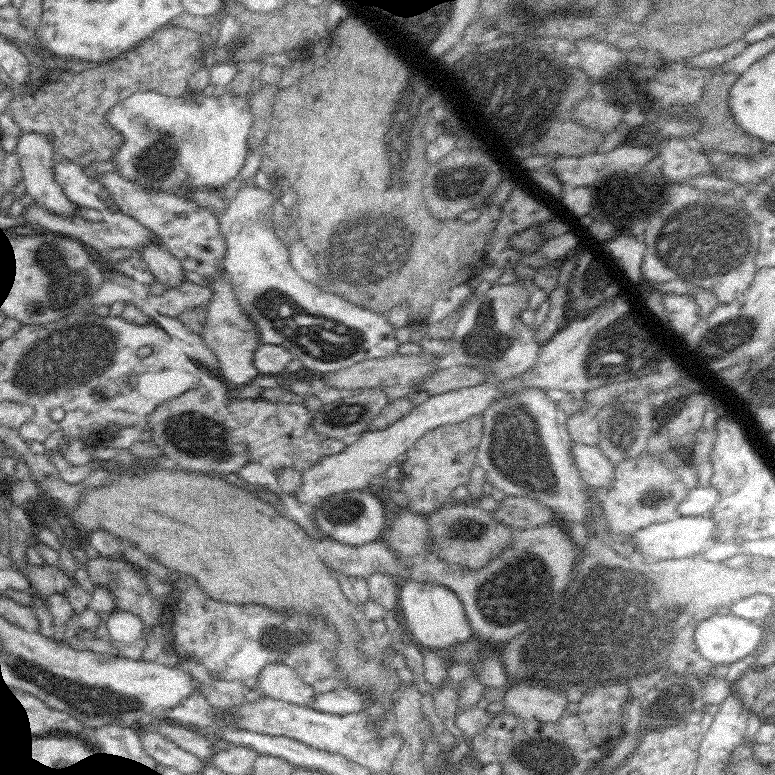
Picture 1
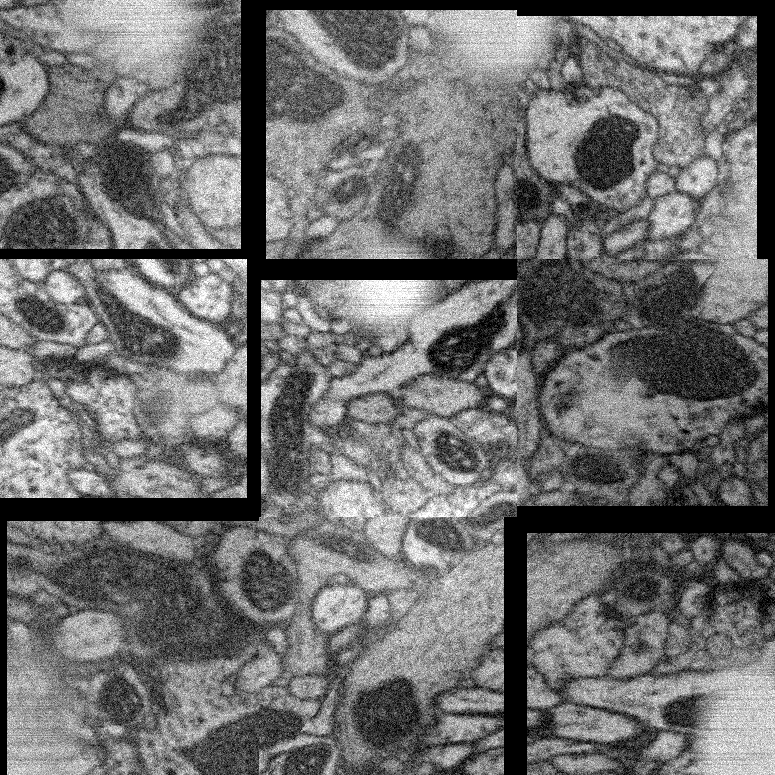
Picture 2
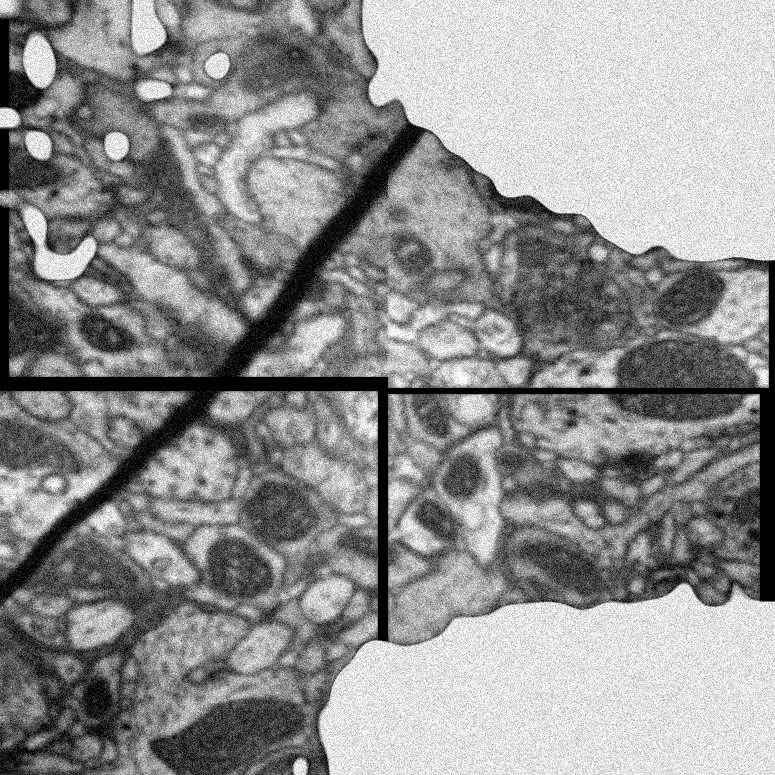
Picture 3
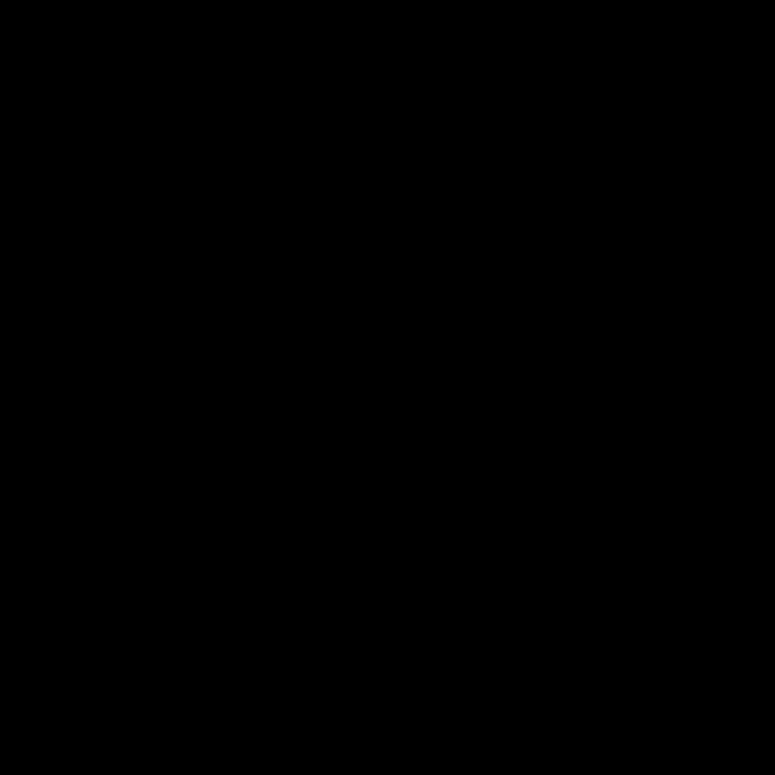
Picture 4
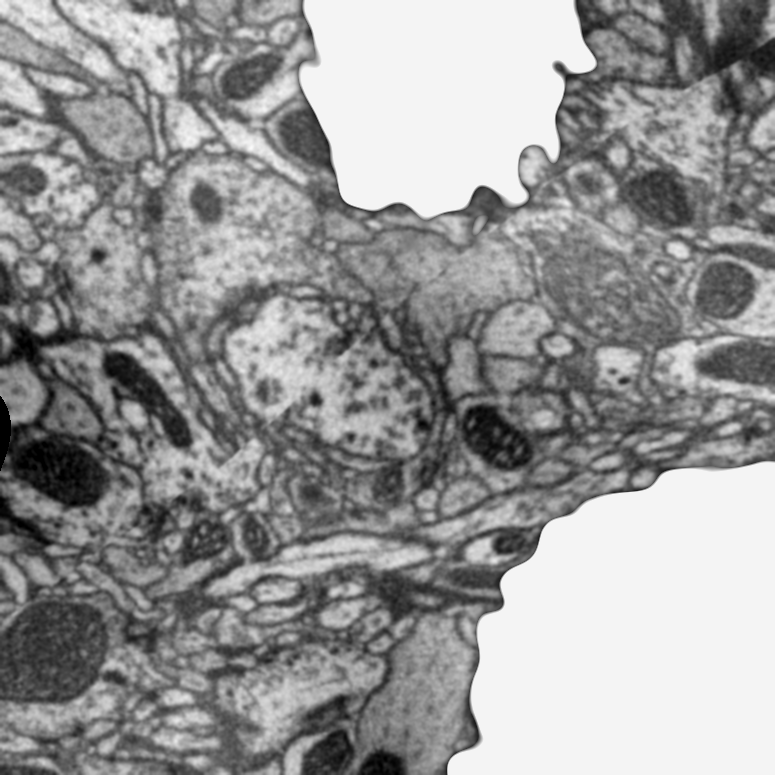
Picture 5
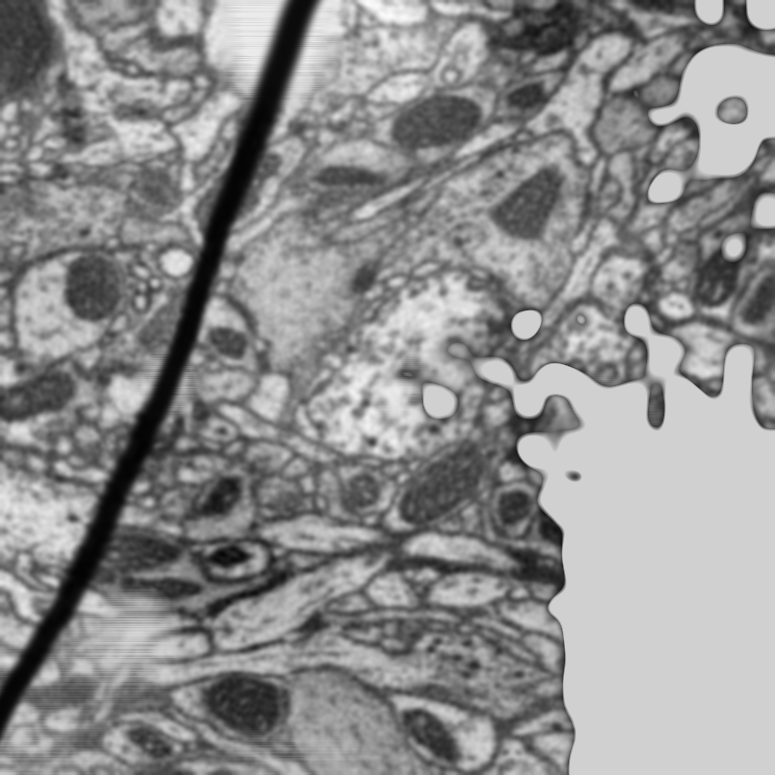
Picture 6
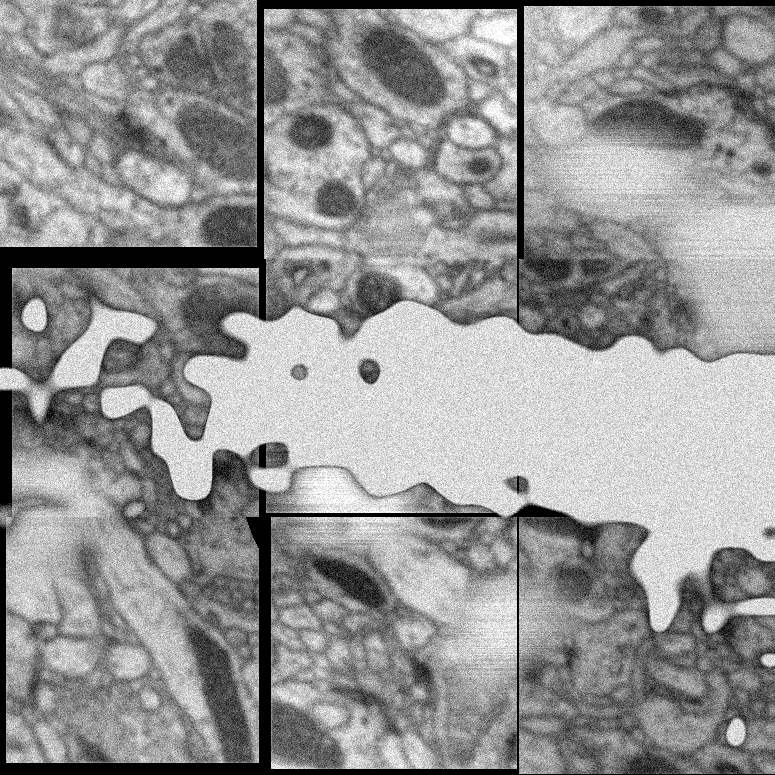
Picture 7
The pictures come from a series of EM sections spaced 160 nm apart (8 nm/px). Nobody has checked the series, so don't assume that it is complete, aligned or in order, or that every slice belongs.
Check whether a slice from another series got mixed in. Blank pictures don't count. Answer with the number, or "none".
7

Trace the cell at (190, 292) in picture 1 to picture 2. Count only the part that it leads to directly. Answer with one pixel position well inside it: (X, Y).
(624, 268)

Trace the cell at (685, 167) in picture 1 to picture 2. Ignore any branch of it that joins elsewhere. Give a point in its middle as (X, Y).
(122, 94)

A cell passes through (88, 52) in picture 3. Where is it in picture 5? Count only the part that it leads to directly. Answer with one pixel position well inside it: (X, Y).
(150, 42)

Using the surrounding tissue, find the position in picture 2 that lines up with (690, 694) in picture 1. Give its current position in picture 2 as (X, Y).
(109, 699)

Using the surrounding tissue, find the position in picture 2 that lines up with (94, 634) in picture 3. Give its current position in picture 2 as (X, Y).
(113, 634)

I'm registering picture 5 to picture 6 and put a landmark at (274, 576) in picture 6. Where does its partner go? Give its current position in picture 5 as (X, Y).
(477, 578)

